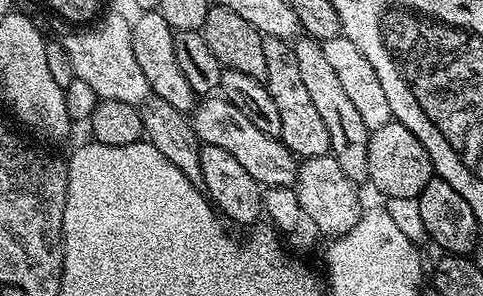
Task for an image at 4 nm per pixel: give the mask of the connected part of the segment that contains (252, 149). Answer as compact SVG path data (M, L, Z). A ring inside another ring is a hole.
M209 95L196 102L191 113L193 130L202 145L223 147L251 174L262 187L293 187L297 183L299 161L284 142L271 135L263 135L243 116L243 111L231 107L220 95Z

